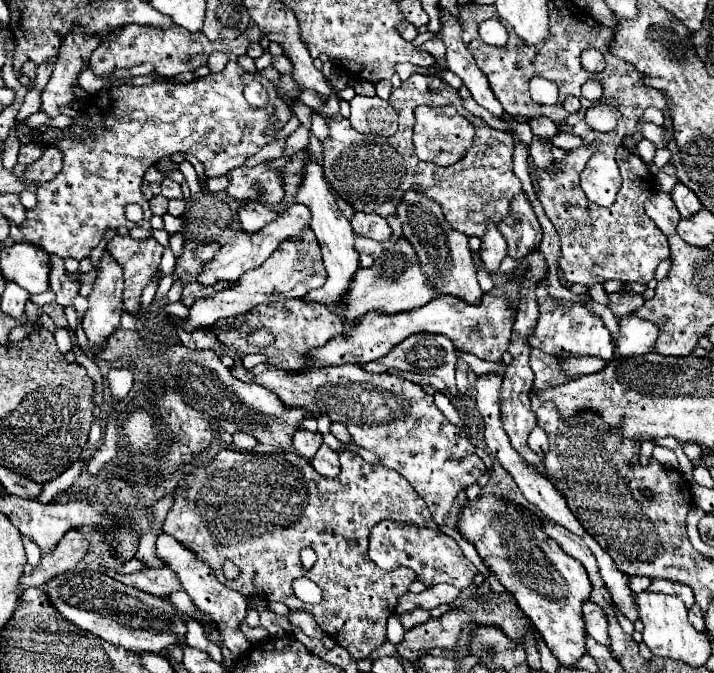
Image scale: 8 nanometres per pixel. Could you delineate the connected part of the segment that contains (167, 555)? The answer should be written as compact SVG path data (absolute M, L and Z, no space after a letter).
M161 533L157 539L157 555L161 559L165 559L167 565L177 573L177 577L181 579L181 585L185 587L185 591L189 593L189 597L193 599L197 609L211 617L211 621L215 623L215 627L219 629L219 633L223 637L223 645L227 649L231 649L233 653L245 653L249 649L249 641L241 633L239 627L247 615L247 597L239 595L239 591L233 591L233 589L225 587L223 583L219 583L209 565L205 565L189 549L185 549L181 543L177 543L173 537L169 537L165 533Z

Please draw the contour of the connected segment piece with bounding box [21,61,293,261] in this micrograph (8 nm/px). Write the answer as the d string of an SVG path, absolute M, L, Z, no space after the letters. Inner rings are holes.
M229 61L227 67L219 73L209 73L203 79L195 79L189 83L151 83L145 87L133 87L133 85L121 85L117 89L103 89L93 97L93 103L87 105L87 109L81 111L81 115L75 117L77 125L73 125L69 131L83 137L83 141L69 141L63 139L59 143L53 143L63 153L63 169L57 173L53 181L41 183L37 187L37 203L33 209L27 211L27 219L21 223L23 237L45 249L51 255L57 255L61 259L73 257L77 261L89 257L89 253L99 245L103 235L109 229L119 227L149 227L151 221L151 209L145 197L139 197L139 187L143 173L155 165L161 157L169 157L173 153L187 153L201 161L205 167L207 177L219 177L229 173L235 167L241 167L245 159L255 155L259 149L263 149L267 143L273 141L275 131L279 131L289 119L291 109L287 103L281 101L281 97L275 91L275 85L265 79L261 73L247 73L239 67L237 61ZM251 81L259 81L265 91L269 93L267 107L251 107L243 97L243 87ZM269 117L277 117L275 123L269 123ZM83 125L89 125L95 129L97 139L91 139ZM139 203L145 211L145 221L133 223L125 217L125 205Z

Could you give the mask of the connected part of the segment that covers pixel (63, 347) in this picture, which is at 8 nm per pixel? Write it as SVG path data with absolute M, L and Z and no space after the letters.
M57 329L55 331L55 341L57 341L57 347L61 353L67 353L71 351L73 343L71 343L71 337L69 337L69 331L67 329Z

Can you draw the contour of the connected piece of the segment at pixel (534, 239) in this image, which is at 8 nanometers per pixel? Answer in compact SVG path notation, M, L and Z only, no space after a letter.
M523 193L515 195L515 201L511 201L511 215L507 215L503 223L497 223L497 229L507 239L509 257L519 261L525 259L529 251L537 249L543 237L541 225Z

